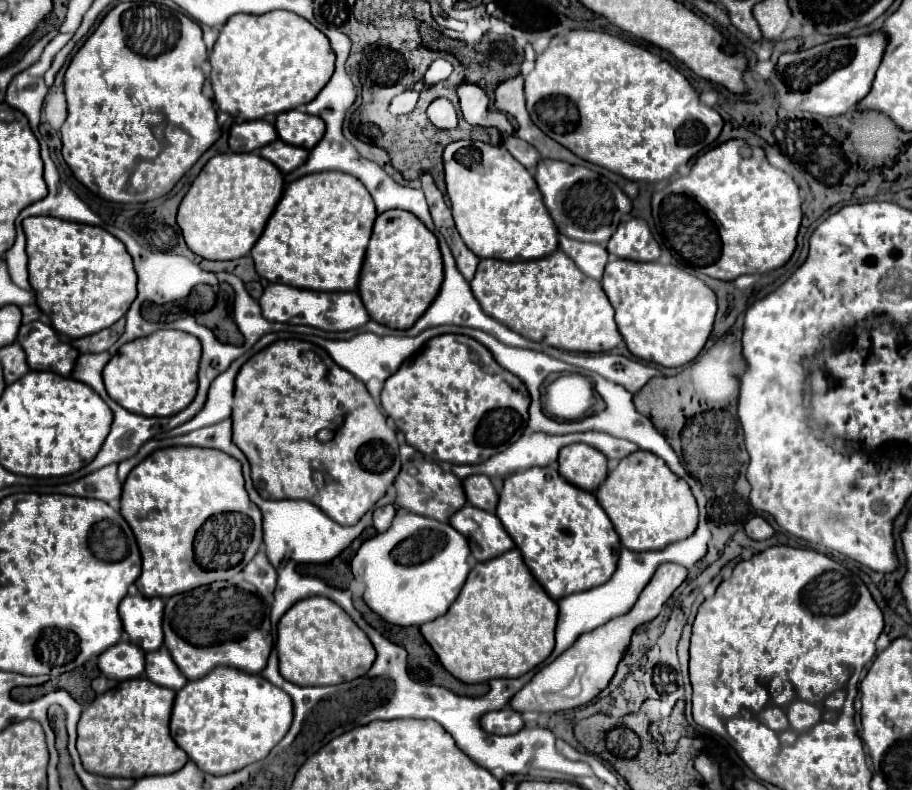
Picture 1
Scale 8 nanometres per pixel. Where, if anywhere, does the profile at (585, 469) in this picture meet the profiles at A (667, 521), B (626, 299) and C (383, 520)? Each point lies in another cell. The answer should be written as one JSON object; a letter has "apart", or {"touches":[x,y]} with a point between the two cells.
{"A":{"touches":[603,480]},"B":"apart","C":"apart"}

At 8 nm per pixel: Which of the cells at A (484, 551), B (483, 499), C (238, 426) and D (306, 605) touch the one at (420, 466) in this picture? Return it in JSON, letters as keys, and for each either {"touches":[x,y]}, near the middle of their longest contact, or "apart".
{"A":{"touches":[455,511]},"B":{"touches":[464,491]},"C":{"touches":[397,475]},"D":"apart"}

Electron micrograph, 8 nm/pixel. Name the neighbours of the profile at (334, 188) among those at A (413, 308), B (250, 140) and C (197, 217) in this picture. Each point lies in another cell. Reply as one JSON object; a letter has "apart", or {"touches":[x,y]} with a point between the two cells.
{"A":{"touches":[365,252]},"B":"apart","C":{"touches":[267,220]}}

